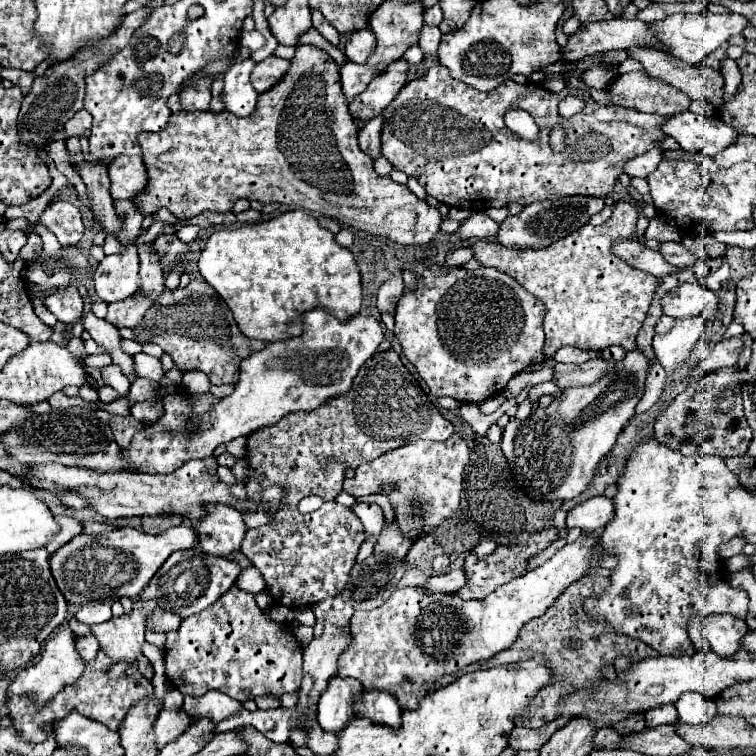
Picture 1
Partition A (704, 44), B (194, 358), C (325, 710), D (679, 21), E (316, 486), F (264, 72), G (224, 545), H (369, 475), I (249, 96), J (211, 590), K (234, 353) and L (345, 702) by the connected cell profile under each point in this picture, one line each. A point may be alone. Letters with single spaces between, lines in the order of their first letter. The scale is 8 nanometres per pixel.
A D
B K
C L
E
F
G
H
I
J

